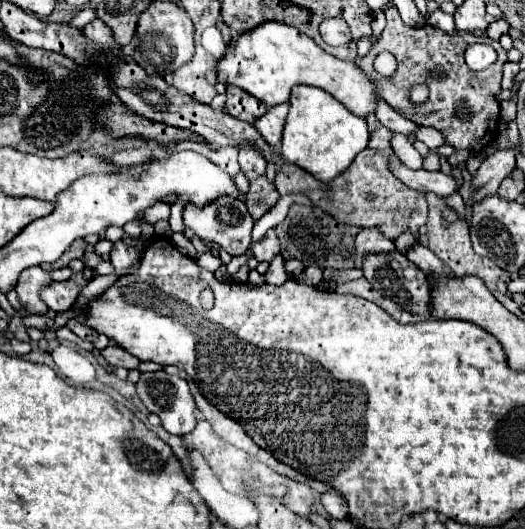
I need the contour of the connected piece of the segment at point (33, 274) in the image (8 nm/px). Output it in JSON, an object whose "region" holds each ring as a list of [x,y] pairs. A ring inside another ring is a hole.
{"region":[[[30,267],[20,273],[16,293],[18,293],[22,307],[26,307],[28,313],[44,315],[48,311],[48,307],[40,299],[40,289],[50,283],[52,283],[52,279],[48,277],[48,273],[42,267]]]}

